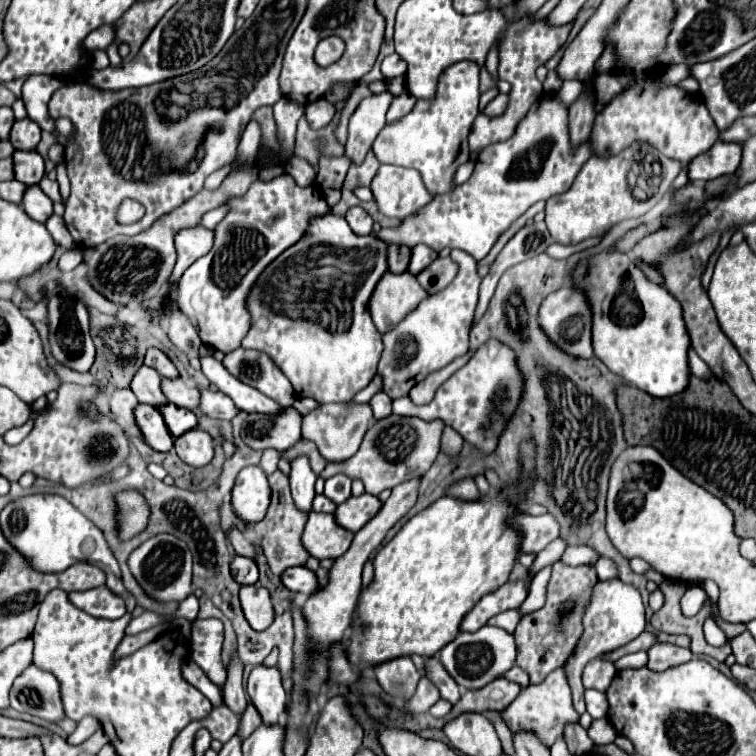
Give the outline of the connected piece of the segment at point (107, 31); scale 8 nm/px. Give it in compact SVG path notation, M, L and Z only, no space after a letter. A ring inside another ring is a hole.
M101 26L83 40L83 48L87 50L105 50L111 42L115 42L115 30L109 26Z

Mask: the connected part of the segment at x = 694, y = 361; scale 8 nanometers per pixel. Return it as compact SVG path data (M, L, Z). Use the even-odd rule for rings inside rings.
M689 348L689 354L687 354L689 358L689 370L695 374L695 376L699 376L699 378L707 378L707 376L711 376L711 370L707 368L707 364L695 354L695 350L693 348Z

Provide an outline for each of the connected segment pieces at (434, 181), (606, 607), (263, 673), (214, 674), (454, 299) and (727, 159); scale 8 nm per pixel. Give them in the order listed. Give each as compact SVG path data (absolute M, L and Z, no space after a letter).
M471 60L457 62L441 72L437 94L431 100L417 100L415 108L401 120L385 124L373 142L373 152L381 164L415 168L423 176L427 190L437 196L455 188L453 176L459 162L469 156L467 136L479 114L479 66Z
M611 578L605 582L597 582L595 584L595 592L591 594L591 600L585 608L585 616L583 616L583 634L577 642L575 652L571 654L571 658L567 660L567 664L563 664L563 670L567 672L567 682L571 686L573 692L573 706L579 714L585 712L585 702L583 702L583 684L581 684L581 672L583 666L593 660L599 658L605 652L613 652L621 646L625 646L627 642L635 640L641 632L645 630L645 606L641 602L641 594L637 588L633 588L631 584L621 582L619 578Z
M257 666L247 680L247 694L261 714L263 724L277 724L285 712L287 694L281 686L281 674L277 668Z
M215 618L195 620L191 624L191 658L203 668L207 678L223 686L227 670L221 662L221 644L223 644L223 624Z
M461 250L451 252L451 260L457 264L459 272L455 280L441 292L429 294L411 310L393 330L383 334L383 356L379 362L379 376L383 380L383 392L391 398L403 398L409 394L409 380L423 380L435 370L441 370L457 356L469 350L469 330L475 316L475 304L479 298L481 278L477 274L477 262Z
M715 142L707 152L695 156L687 164L687 176L689 182L707 182L713 180L715 176L725 176L731 174L739 168L741 164L741 146L733 142Z

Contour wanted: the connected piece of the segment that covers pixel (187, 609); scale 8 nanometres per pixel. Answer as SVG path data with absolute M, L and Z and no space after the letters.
M191 594L187 600L183 600L183 602L179 604L179 608L177 608L177 612L171 616L171 620L175 620L175 618L187 618L189 622L193 622L193 620L197 618L197 612L199 612L199 602L197 602L197 598Z

